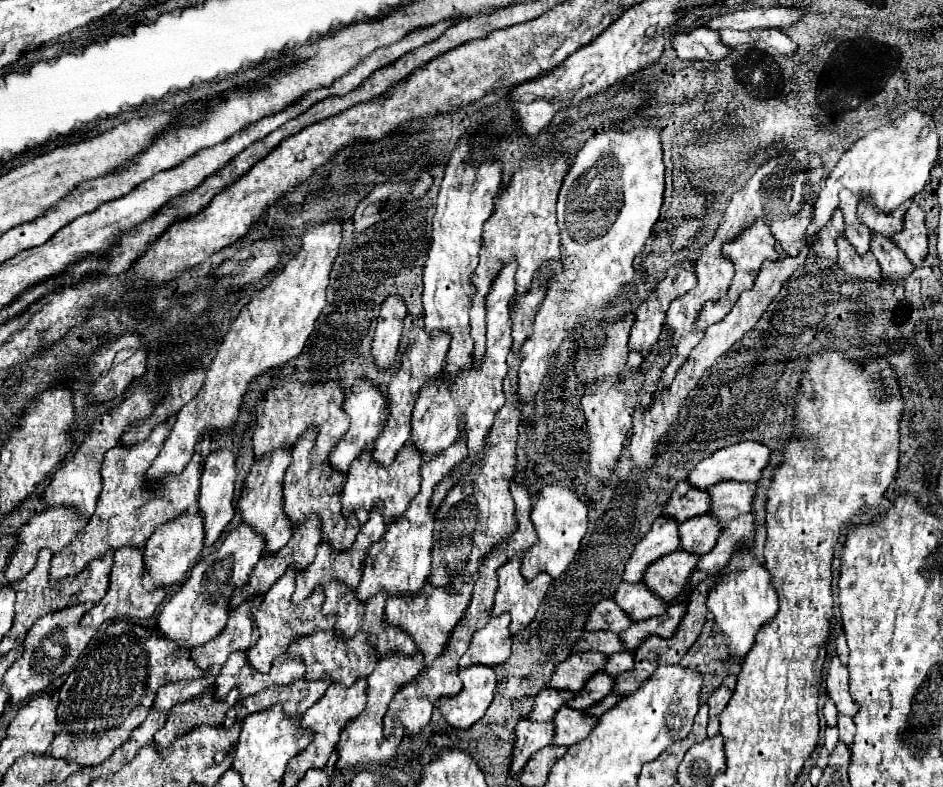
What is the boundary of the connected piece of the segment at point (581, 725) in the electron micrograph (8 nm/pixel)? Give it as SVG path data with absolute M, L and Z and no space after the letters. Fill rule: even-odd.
M567 706L561 708L553 718L555 726L553 746L571 746L577 740L583 740L591 732L593 724L597 724L597 718L589 718L585 716L585 712Z

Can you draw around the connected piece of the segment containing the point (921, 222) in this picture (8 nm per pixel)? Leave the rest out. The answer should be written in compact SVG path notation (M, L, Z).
M911 204L905 212L905 230L893 236L893 242L907 254L913 266L921 264L927 254L927 232L925 232L925 212Z

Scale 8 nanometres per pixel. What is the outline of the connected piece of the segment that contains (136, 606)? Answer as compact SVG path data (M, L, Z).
M119 548L115 552L115 566L111 572L111 582L105 598L83 616L83 626L99 626L107 620L145 620L155 614L159 604L163 602L167 590L155 588L153 592L145 592L141 584L141 576L145 574L143 548Z

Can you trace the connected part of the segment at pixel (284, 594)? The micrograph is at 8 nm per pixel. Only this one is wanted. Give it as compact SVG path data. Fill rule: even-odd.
M293 568L289 572L285 572L285 576L281 576L271 588L269 592L263 596L263 602L261 606L253 612L253 620L255 620L255 626L259 630L259 640L253 648L249 648L247 656L249 656L249 662L255 670L259 672L269 672L271 668L271 662L285 654L285 648L289 648L289 644L299 638L299 636L305 636L309 632L315 632L317 628L329 624L329 628L333 628L333 620L335 616L325 616L321 612L321 604L323 604L323 588L317 588L317 592L313 592L313 596L309 596L309 600L305 600L305 604L293 604L291 602L291 596L295 592L295 572Z

